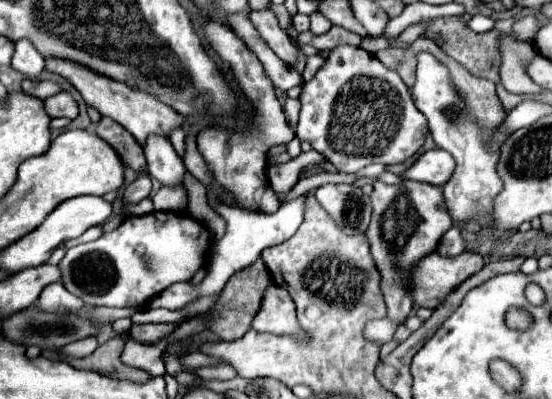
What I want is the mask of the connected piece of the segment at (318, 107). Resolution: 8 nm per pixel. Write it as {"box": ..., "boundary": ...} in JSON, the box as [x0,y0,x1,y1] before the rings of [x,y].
{"box":[296,46,428,172],"boundary":[[[336,46],[314,80],[304,84],[300,102],[302,110],[300,122],[296,126],[296,136],[310,142],[312,148],[318,150],[328,162],[332,162],[338,172],[356,172],[374,162],[404,162],[418,152],[428,132],[428,122],[424,114],[414,106],[410,90],[402,78],[394,70],[388,70],[376,56],[356,46]]]}

